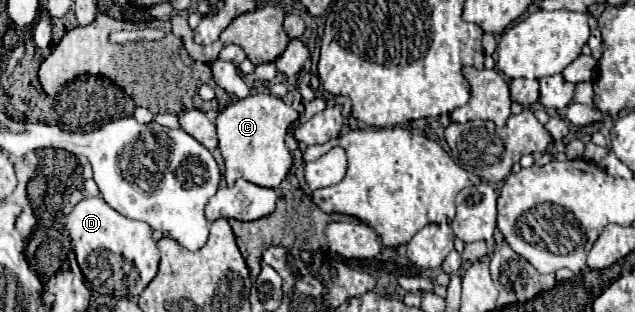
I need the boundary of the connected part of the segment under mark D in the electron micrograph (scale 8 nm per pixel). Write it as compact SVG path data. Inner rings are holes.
M84 198L68 214L68 230L72 238L72 250L86 282L98 294L108 296L138 296L158 272L160 252L150 236L150 226L140 220L130 220L110 208L102 198ZM126 260L138 270L140 278L126 274Z

